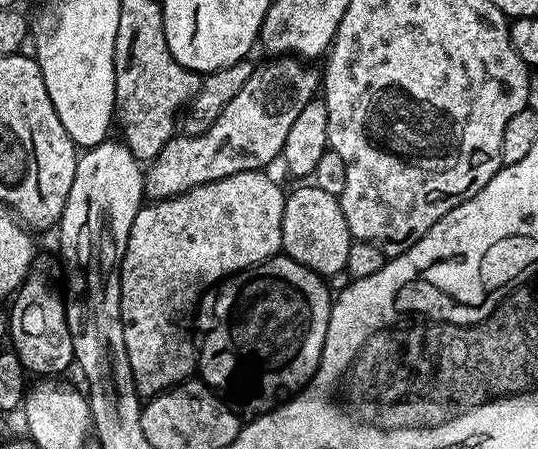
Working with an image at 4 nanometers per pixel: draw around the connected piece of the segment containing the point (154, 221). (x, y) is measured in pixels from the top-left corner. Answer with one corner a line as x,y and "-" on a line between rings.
247,170
246,172
238,172
234,176
226,176
222,180
214,180
210,184
195,186
173,198
161,198
141,205
140,210
134,216
134,224
130,224
128,243
124,249
124,259
120,262
120,311
122,312
122,324
126,336
126,356
130,356
130,372
134,376
136,391
140,393
141,399
154,398
163,390
170,390
172,387
180,385
191,375
188,374
191,370
193,373
197,369
198,350
194,345
194,338
188,335
188,330
184,327
184,321
187,320
188,313
190,313
190,318
193,311
197,309
205,291
243,271
252,269
253,266
259,266
260,263
267,262
269,258
275,258
281,253
285,197
285,191
280,191
279,184
268,175
268,172

